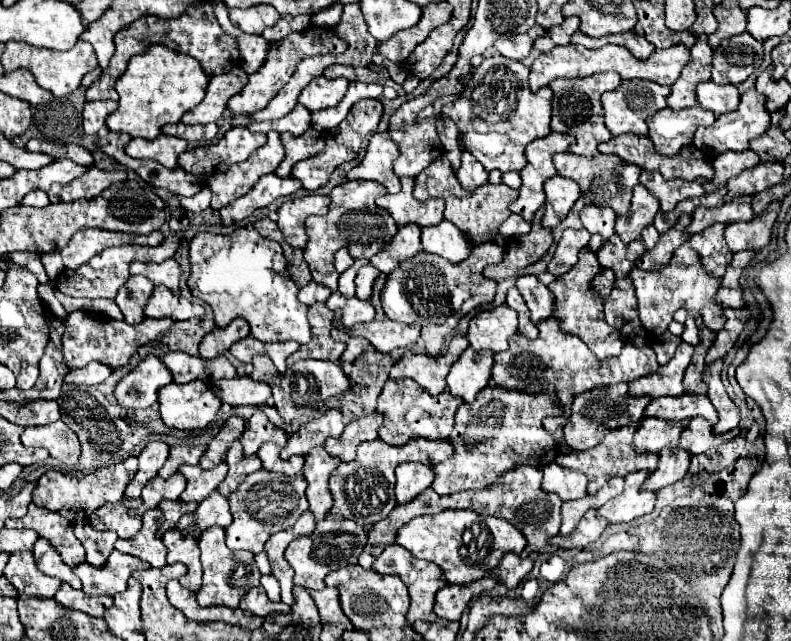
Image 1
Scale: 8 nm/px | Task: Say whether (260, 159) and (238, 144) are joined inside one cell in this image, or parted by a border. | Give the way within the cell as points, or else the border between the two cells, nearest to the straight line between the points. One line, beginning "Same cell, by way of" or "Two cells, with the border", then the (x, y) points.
Two cells, with the border (205, 182), (218, 175), (218, 173), (226, 172), (228, 167), (247, 160), (255, 150), (262, 148), (267, 143), (267, 135)

